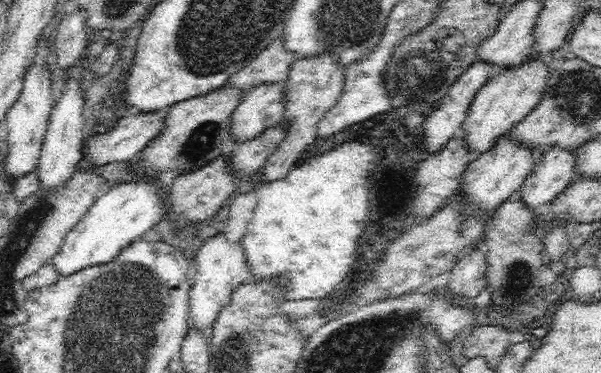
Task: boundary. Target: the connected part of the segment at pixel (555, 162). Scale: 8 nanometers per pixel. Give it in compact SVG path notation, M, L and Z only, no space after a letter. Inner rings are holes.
M549 146L548 149L539 153L534 167L520 187L521 200L531 210L535 210L541 204L549 204L549 202L554 201L575 178L575 161L573 151L565 150L560 146Z

